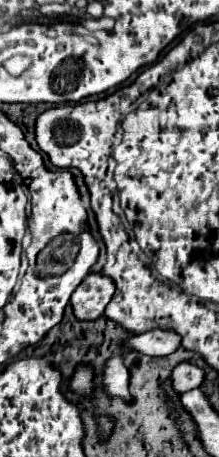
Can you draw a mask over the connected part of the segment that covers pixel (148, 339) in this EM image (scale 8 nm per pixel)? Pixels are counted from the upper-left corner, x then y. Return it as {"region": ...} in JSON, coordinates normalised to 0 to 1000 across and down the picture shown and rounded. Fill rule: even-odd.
{"region":[[[694,720],[648,733],[612,733],[584,746],[584,759],[658,772],[658,777],[776,777],[822,759],[822,737],[795,724],[758,720]]]}

